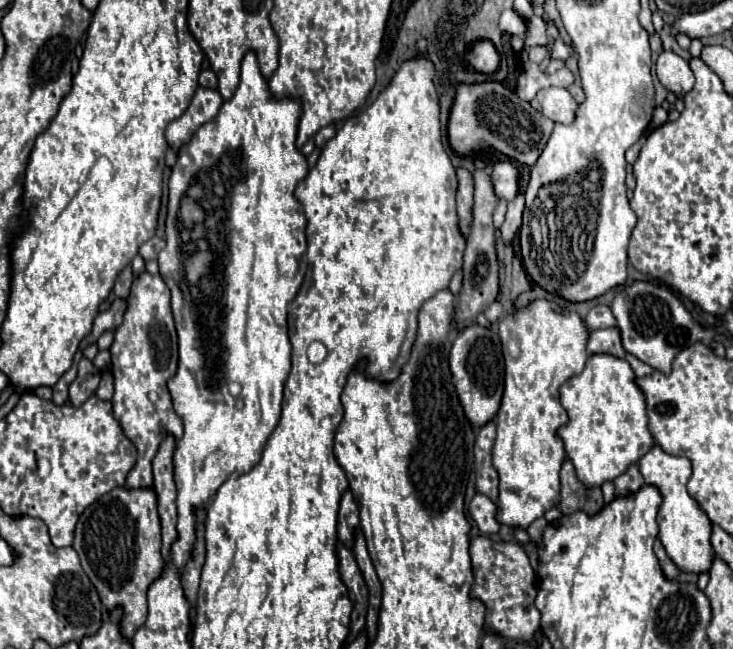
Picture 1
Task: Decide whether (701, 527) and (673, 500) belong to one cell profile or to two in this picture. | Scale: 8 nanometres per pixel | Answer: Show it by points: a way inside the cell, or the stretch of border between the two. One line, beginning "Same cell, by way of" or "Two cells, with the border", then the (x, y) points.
Same cell, by way of (683, 519)

